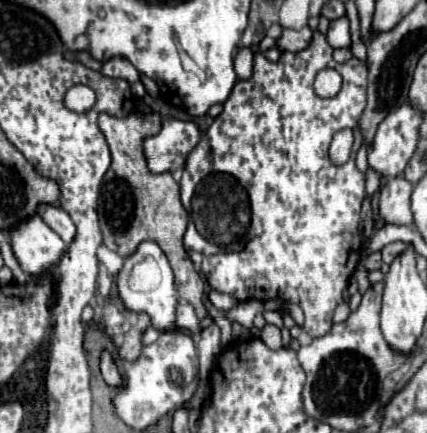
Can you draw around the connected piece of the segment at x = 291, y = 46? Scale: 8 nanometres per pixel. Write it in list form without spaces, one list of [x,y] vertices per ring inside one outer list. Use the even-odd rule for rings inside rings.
[[[305,25],[301,29],[283,29],[281,37],[277,39],[277,49],[279,51],[301,51],[303,47],[307,47],[311,43],[311,35],[313,31]]]

